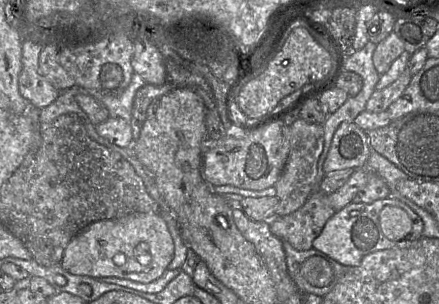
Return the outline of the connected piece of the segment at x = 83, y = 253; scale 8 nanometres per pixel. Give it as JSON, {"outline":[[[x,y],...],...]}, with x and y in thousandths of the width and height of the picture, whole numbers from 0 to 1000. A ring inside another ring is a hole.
{"outline":[[[305,697],[207,734],[148,816],[139,875],[169,905],[210,914],[269,911],[319,931],[364,914],[396,849],[396,796],[362,701]]]}

